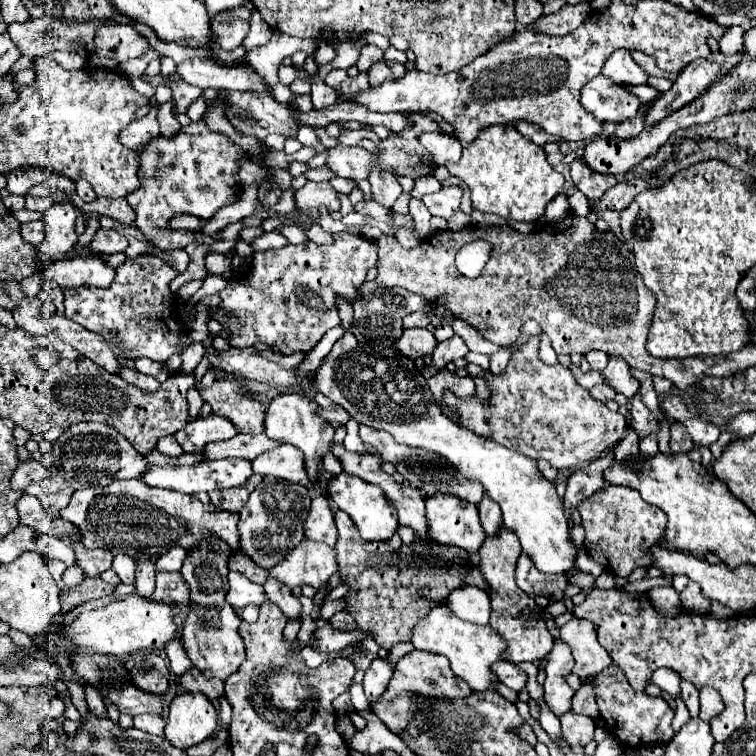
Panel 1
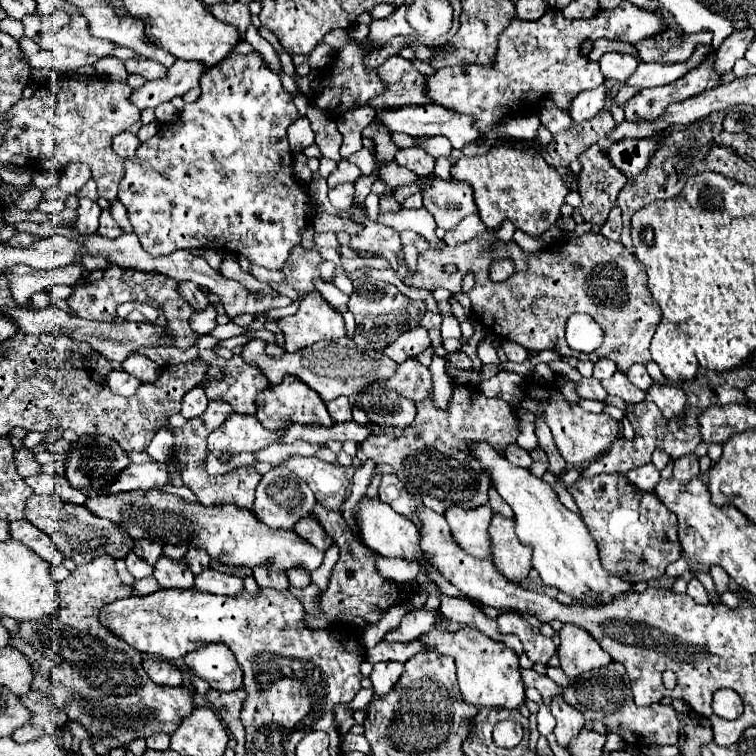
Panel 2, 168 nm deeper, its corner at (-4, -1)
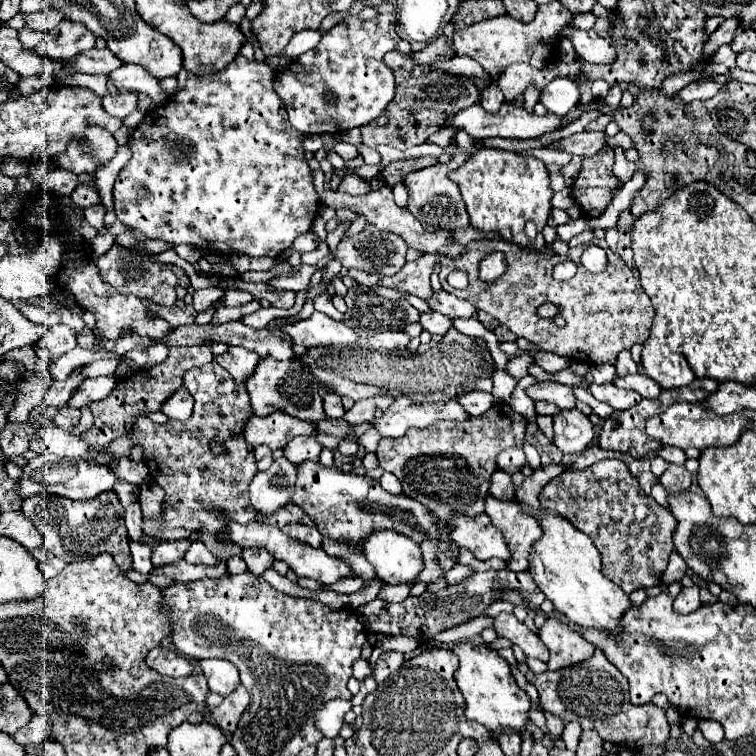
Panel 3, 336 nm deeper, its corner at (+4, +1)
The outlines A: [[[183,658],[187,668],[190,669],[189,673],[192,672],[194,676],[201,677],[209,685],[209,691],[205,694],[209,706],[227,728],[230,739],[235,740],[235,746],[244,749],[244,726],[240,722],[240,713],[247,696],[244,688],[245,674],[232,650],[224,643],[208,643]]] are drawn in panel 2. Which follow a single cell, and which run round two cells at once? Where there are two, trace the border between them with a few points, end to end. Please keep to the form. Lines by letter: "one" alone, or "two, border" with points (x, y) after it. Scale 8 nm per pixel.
A: two, border (243, 687), (226, 691), (209, 688)

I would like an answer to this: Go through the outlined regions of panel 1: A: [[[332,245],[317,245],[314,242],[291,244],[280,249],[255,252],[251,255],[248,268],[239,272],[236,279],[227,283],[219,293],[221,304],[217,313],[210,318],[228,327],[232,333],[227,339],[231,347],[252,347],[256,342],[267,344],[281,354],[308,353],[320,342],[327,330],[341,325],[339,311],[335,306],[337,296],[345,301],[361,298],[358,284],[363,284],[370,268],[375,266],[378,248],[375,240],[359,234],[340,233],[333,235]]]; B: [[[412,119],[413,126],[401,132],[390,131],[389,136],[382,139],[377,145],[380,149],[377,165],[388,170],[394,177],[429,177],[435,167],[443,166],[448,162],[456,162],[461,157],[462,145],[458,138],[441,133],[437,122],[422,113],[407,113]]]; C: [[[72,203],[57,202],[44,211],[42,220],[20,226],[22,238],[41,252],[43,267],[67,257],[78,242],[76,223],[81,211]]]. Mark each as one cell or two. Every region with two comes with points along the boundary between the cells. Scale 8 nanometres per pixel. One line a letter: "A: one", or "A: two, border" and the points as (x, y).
A: one
B: two, border (439, 131), (425, 131), (418, 137), (418, 142), (431, 156), (435, 166)
C: two, border (42, 220), (44, 239), (36, 246)

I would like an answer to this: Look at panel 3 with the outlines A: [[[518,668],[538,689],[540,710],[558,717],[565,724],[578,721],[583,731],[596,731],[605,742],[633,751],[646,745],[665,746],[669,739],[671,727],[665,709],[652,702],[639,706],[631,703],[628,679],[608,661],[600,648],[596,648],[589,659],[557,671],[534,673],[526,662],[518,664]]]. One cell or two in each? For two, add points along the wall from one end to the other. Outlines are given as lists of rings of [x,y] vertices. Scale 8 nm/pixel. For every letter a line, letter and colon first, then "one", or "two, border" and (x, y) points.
A: one

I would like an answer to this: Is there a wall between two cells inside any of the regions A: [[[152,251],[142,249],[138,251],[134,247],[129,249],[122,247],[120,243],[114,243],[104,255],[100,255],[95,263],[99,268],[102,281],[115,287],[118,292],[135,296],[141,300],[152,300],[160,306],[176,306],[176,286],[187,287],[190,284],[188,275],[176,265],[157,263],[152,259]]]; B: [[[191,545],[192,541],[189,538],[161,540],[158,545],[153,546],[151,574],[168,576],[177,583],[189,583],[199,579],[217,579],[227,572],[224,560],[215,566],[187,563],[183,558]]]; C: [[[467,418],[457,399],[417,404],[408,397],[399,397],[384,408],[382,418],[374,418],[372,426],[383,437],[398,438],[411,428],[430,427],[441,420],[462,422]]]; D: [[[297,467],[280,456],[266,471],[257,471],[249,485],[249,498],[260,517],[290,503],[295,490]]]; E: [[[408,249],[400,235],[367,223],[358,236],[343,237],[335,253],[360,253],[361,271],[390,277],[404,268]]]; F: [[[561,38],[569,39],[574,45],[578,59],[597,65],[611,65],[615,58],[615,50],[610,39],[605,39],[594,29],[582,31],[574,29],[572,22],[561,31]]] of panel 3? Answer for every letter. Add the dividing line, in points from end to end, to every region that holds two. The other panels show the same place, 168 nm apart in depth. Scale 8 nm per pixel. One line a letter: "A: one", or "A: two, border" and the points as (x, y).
A: one
B: two, border (182, 560), (176, 560), (171, 564), (153, 566)
C: one
D: one
E: one
F: one

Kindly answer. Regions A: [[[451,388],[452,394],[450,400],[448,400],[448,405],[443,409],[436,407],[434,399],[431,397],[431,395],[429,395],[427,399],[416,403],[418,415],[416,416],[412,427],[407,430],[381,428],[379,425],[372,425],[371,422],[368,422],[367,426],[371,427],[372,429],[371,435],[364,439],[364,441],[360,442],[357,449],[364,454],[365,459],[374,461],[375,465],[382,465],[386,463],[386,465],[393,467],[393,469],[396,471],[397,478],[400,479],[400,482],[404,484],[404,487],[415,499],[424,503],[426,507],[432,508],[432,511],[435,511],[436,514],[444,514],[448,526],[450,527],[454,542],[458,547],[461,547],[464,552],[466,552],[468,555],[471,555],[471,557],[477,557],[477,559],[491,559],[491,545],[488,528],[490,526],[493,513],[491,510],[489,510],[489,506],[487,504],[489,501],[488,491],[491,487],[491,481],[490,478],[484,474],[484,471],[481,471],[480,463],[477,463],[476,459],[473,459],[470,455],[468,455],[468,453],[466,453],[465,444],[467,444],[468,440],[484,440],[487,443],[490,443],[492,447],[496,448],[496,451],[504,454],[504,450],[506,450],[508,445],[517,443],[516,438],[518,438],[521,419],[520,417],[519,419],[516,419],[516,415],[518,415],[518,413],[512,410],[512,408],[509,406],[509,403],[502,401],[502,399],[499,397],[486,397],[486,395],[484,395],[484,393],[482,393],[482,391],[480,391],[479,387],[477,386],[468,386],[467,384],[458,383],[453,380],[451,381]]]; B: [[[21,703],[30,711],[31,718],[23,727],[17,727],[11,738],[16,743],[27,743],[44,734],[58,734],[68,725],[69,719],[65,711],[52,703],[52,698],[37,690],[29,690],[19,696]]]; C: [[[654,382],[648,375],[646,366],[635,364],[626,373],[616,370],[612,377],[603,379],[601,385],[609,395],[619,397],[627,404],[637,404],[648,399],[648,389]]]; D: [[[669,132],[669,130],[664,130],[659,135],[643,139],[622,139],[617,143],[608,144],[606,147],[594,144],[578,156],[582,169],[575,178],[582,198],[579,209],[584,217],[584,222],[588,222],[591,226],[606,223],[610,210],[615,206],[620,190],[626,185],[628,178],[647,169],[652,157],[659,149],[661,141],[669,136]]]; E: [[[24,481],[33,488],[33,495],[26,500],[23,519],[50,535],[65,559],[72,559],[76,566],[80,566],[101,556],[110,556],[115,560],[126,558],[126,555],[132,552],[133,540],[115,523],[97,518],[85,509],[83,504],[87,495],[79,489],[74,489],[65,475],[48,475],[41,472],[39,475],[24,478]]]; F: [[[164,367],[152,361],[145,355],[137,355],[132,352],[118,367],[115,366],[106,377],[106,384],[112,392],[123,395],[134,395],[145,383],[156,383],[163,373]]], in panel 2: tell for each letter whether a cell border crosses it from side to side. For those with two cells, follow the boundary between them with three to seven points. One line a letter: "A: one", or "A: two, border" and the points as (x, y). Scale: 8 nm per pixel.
A: two, border (487, 504), (473, 508), (453, 505), (442, 513)
B: one
C: two, border (626, 373), (627, 378), (634, 385), (646, 392)
D: two, border (604, 147), (604, 156), (627, 178)
E: two, border (33, 494), (55, 493), (66, 502), (82, 506)
F: two, border (119, 367), (133, 374), (143, 383)

